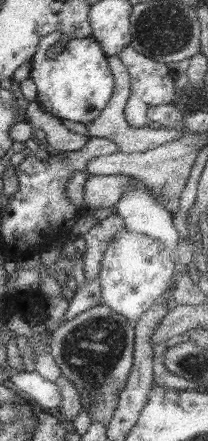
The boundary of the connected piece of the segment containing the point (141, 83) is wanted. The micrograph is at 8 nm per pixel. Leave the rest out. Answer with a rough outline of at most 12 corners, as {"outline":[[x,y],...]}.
{"outline":[[131,46],[115,60],[132,85],[123,106],[132,127],[150,125],[148,109],[172,103],[178,73]]}

